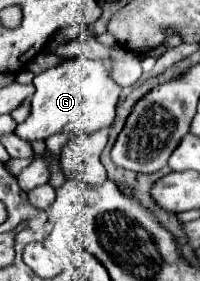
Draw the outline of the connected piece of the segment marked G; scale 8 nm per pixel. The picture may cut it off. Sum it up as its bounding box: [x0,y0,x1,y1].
[16,56,122,142]

